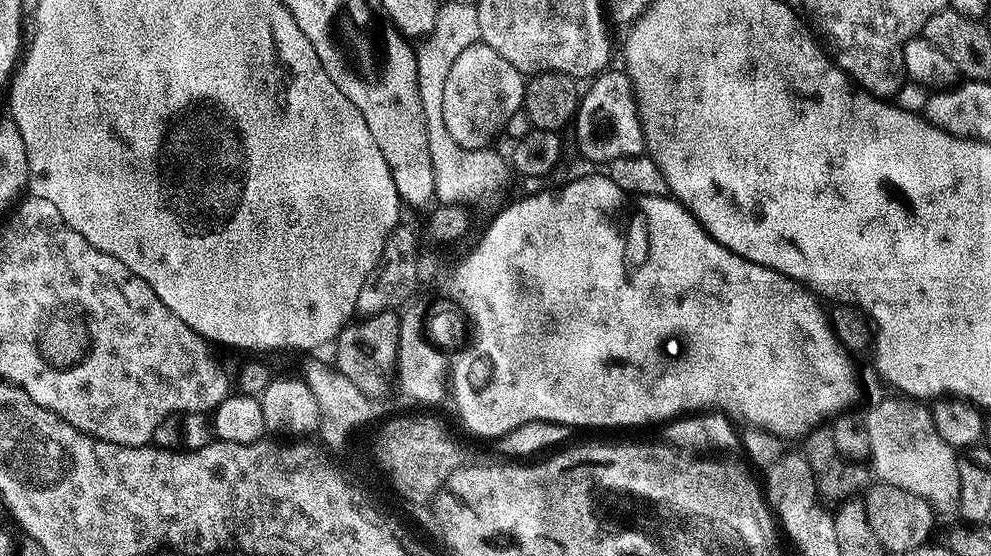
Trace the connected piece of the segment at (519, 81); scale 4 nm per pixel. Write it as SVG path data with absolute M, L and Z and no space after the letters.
M477 42L470 46L458 56L454 66L450 68L450 75L446 78L446 91L442 94L442 118L446 118L446 130L454 142L463 148L489 147L488 139L496 136L508 124L508 119L515 112L521 111L524 102L524 85L526 83L525 73L519 72L498 50Z

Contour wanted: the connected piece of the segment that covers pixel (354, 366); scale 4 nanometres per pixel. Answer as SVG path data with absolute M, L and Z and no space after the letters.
M395 311L379 312L360 322L364 324L349 323L334 341L335 367L363 396L375 398L380 392L380 384L386 383L391 376L393 379L397 371L396 355L400 349L401 317L396 315Z

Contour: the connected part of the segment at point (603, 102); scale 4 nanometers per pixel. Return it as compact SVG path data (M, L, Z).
M612 71L599 73L589 83L593 84L585 92L583 89L574 117L576 144L580 147L581 154L600 166L607 166L614 158L639 156L645 151L640 115L636 109L636 93L632 91L632 79L627 71Z

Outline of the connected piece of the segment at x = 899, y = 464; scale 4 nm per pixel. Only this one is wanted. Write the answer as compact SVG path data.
M896 398L900 400L880 400L866 415L868 433L870 434L870 468L877 481L898 486L902 490L910 490L910 494L918 494L932 507L933 513L955 513L959 506L959 476L958 476L958 452L951 448L938 434L936 421L931 411L923 408L923 403L912 398Z

